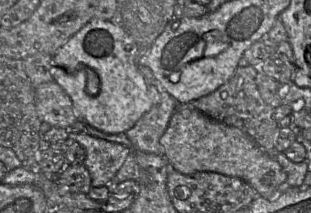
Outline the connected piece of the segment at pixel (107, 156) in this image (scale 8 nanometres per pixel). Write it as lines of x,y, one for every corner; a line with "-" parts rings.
69,133
69,139
80,143
86,151
83,164
89,171
92,187
110,185
131,153
121,144
88,134

